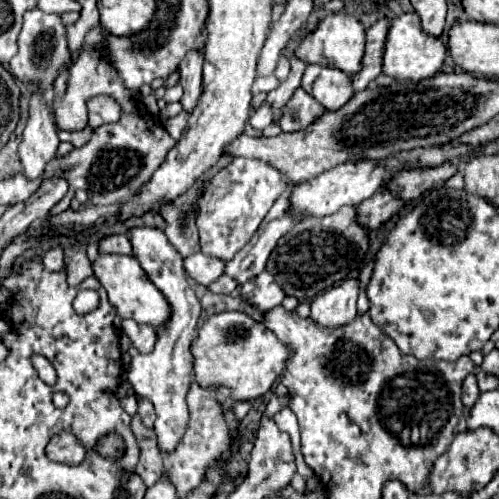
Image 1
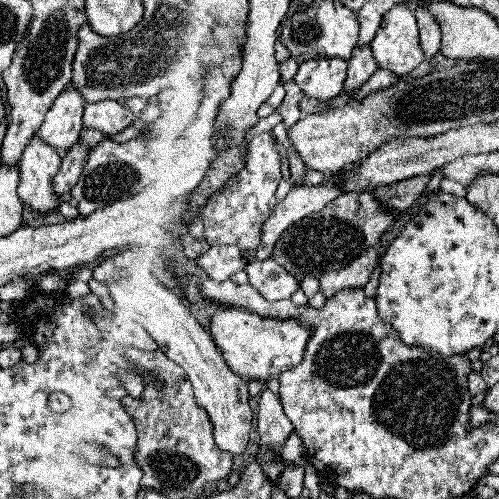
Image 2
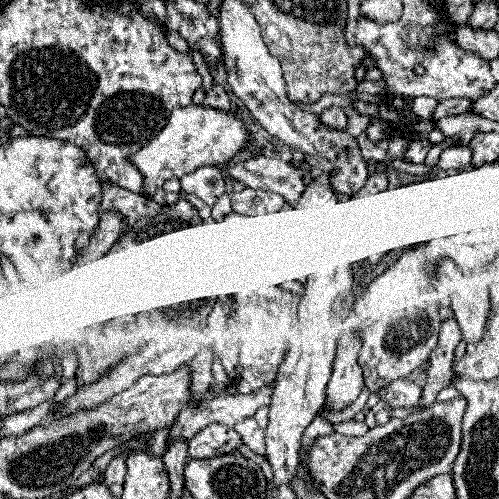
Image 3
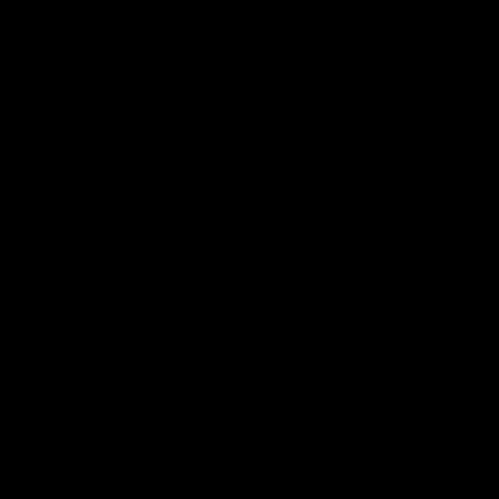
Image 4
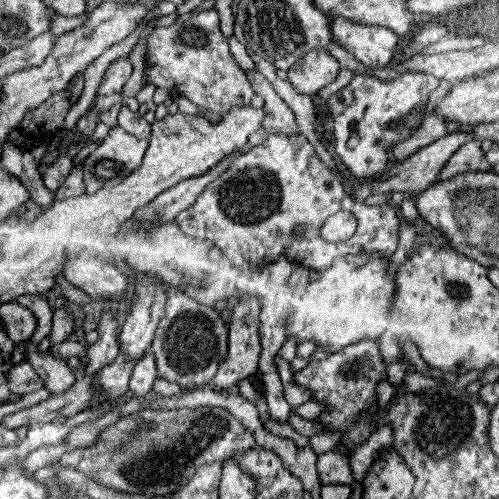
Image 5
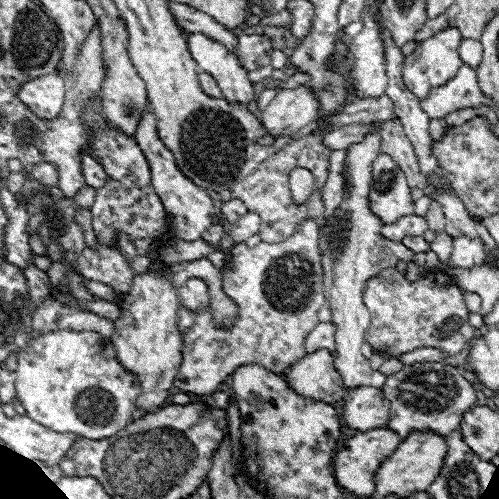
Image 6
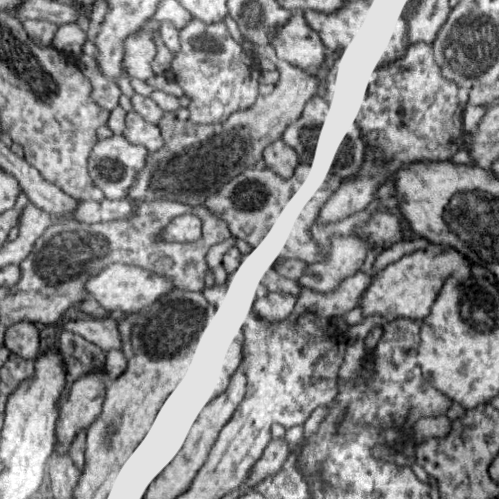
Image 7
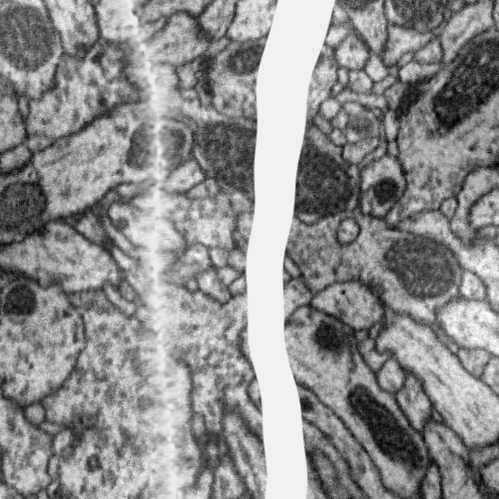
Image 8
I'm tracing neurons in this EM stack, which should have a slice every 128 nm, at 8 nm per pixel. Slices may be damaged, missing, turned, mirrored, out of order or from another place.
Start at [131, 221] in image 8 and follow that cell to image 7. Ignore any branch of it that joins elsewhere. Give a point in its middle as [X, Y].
[348, 254]

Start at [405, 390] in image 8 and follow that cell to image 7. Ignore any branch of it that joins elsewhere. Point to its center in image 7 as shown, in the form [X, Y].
[81, 357]

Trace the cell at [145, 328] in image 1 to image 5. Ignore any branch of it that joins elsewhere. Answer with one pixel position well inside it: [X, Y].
[145, 372]

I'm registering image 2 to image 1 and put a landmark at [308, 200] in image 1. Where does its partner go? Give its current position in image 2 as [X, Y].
[310, 193]

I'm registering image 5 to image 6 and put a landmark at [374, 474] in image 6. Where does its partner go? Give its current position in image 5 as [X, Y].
[364, 22]

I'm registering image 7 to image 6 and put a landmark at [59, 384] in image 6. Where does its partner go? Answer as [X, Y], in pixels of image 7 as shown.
[480, 345]

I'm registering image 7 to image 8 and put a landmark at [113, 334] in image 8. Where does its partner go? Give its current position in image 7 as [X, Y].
[385, 350]

